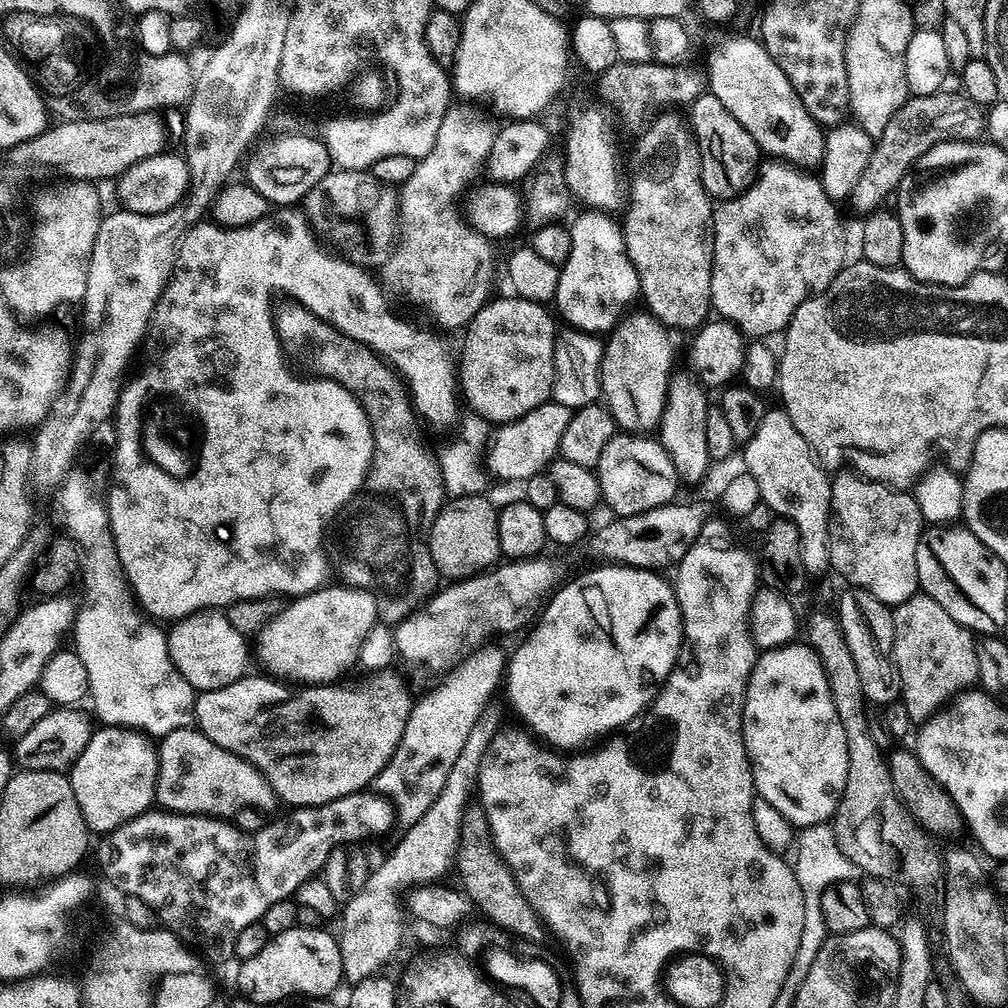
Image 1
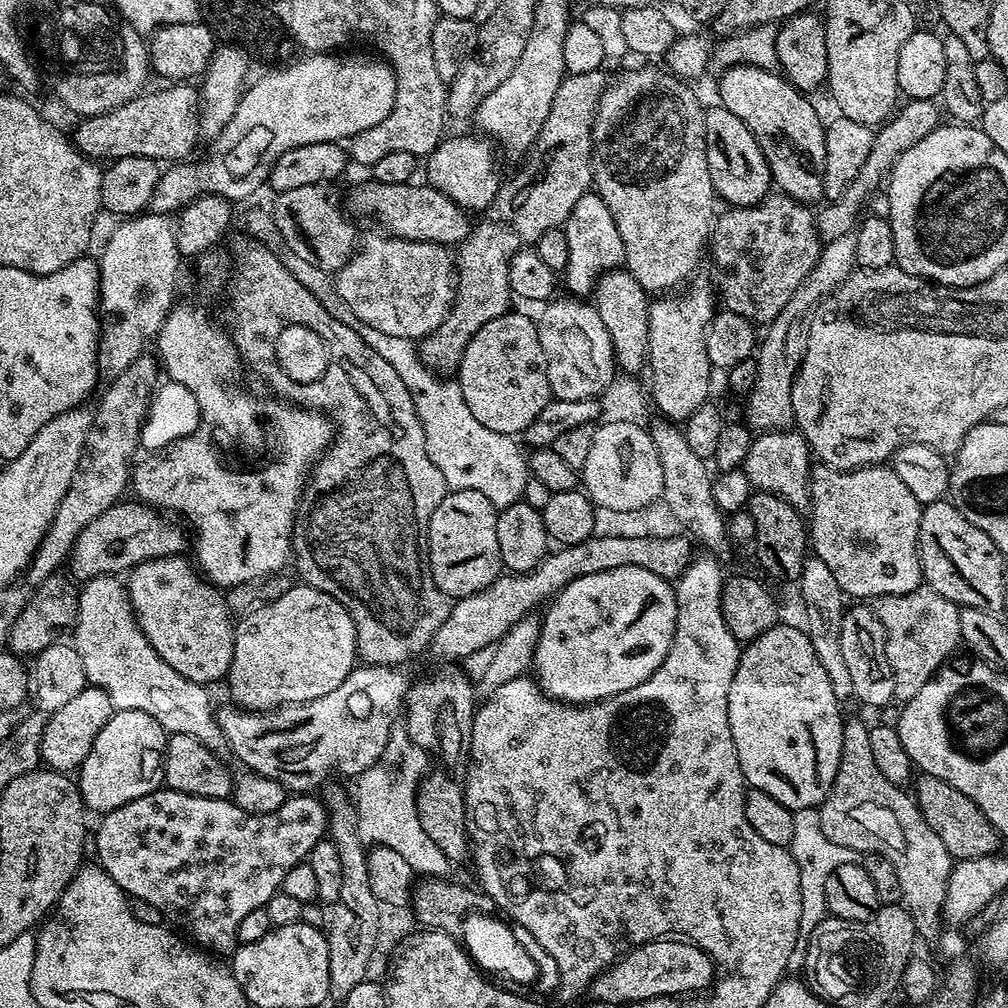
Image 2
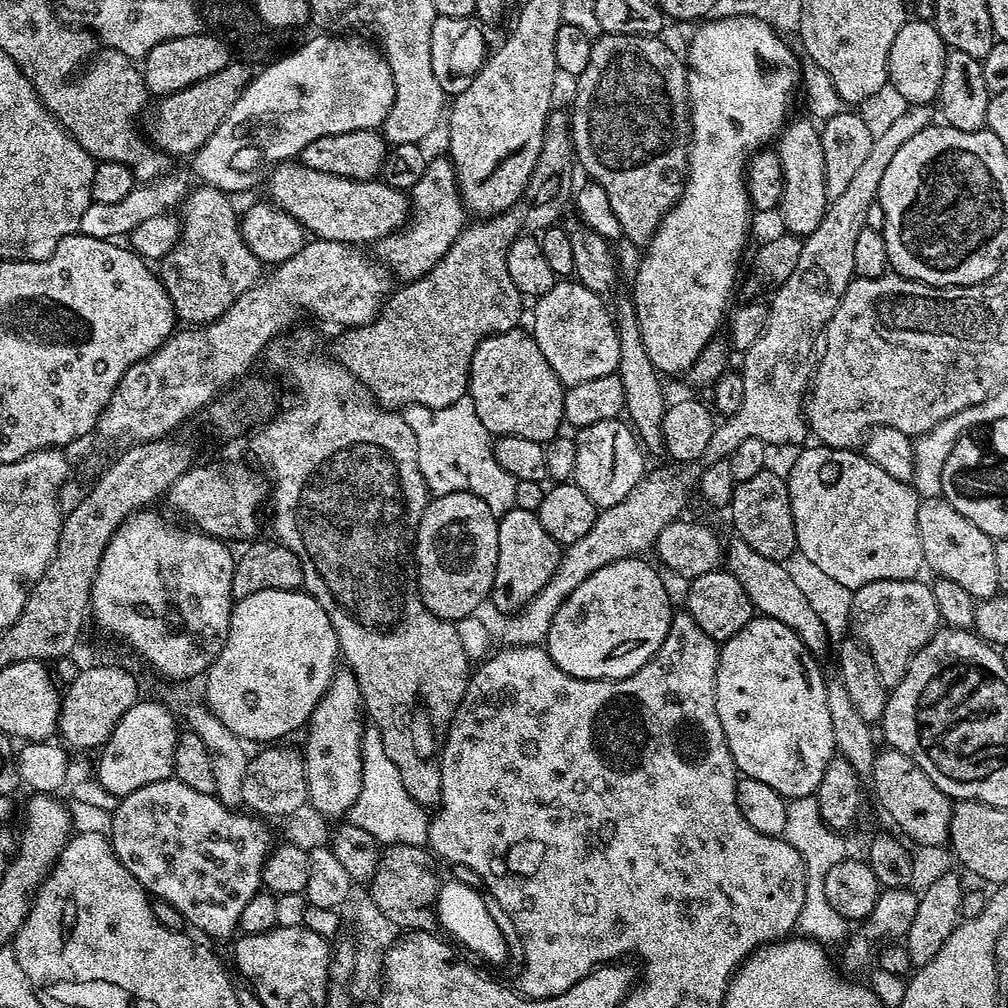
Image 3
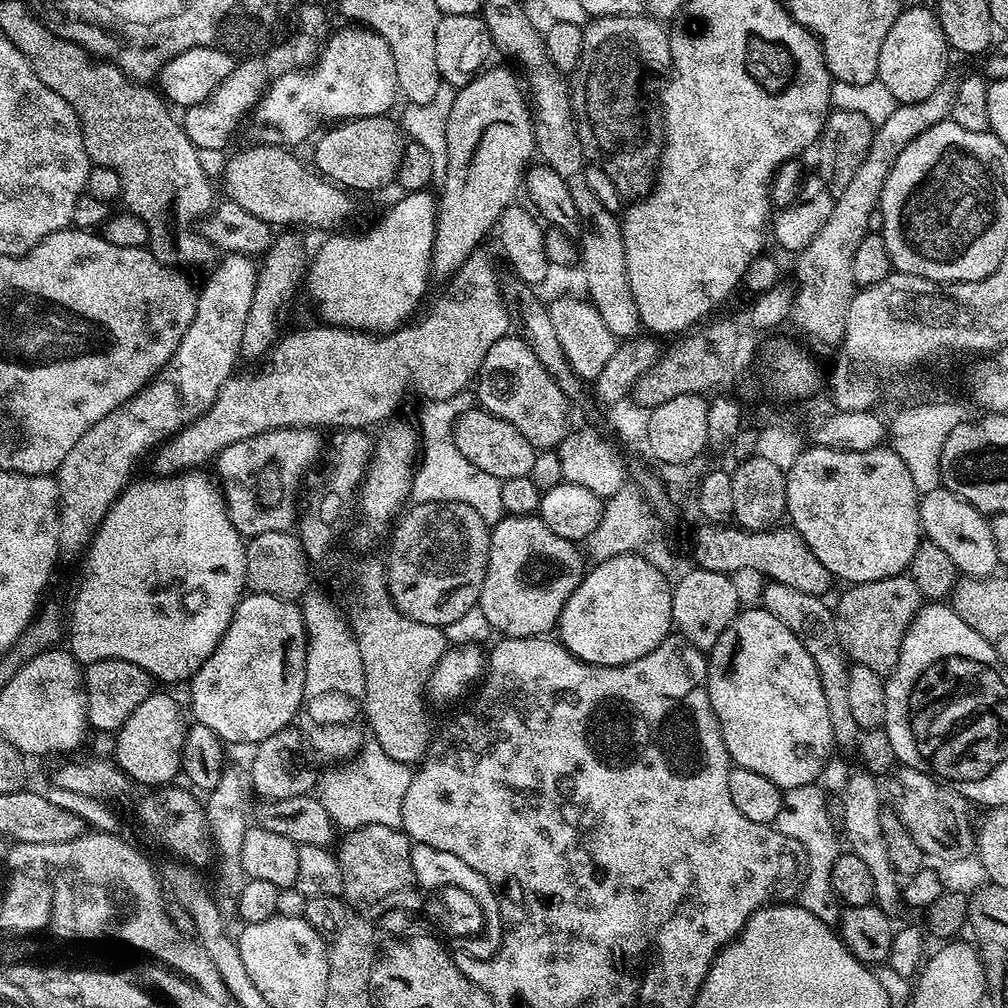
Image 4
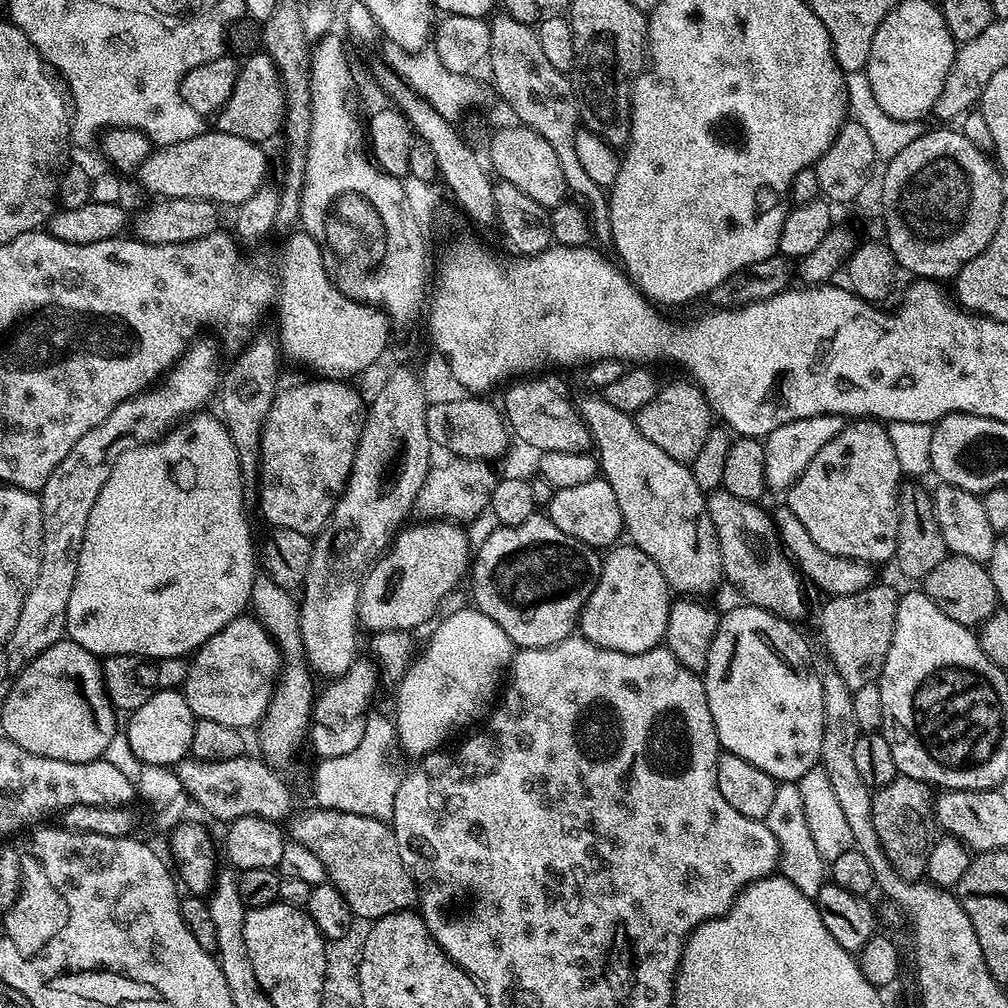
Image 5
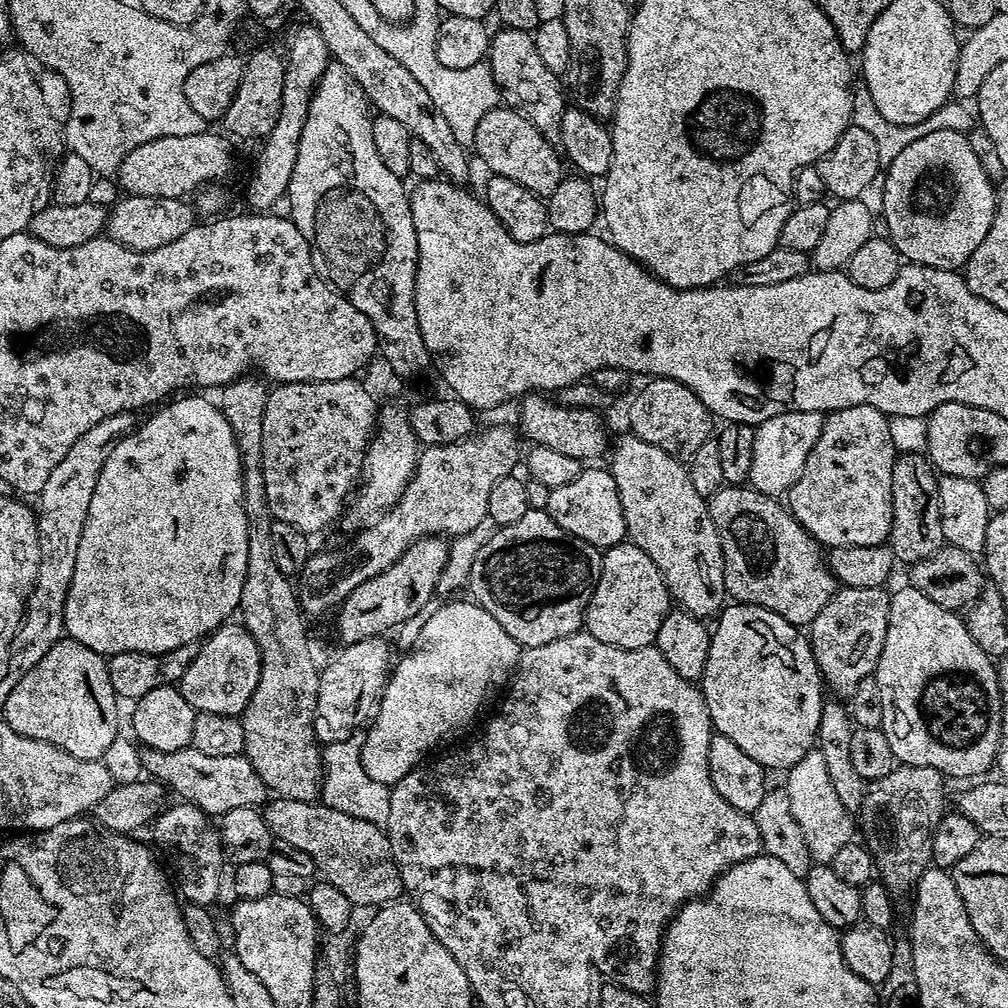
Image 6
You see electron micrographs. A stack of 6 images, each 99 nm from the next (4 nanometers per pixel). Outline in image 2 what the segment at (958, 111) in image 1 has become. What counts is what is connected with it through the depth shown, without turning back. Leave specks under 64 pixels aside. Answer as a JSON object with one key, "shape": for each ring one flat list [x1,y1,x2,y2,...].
{"shape":[[909,99,908,105,904,109,901,107,874,135,870,154,867,155,866,162,863,163,862,170,858,172,855,179,850,182,850,186,846,188,838,199,826,204,826,208,817,211,816,228,817,235,823,241,833,240,851,235,860,220,860,207,862,207,877,190,878,186,888,178,896,160,906,150,910,150,910,146,914,146,922,138,926,138,926,134,933,132,941,123,940,116,942,112,939,107,935,108,932,100,914,100]]}

